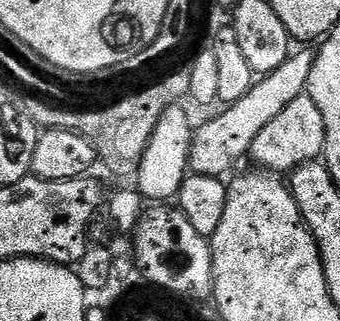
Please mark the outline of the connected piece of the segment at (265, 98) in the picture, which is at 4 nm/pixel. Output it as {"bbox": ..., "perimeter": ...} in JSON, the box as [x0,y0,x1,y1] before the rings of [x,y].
{"bbox":[189,51,315,177],"perimeter":[[[310,51],[295,52],[284,65],[257,80],[252,90],[240,101],[229,104],[224,113],[195,128],[192,136],[189,168],[193,174],[222,177],[242,157],[249,154],[260,130],[286,109],[296,97],[305,94],[308,77],[315,54]]]}

